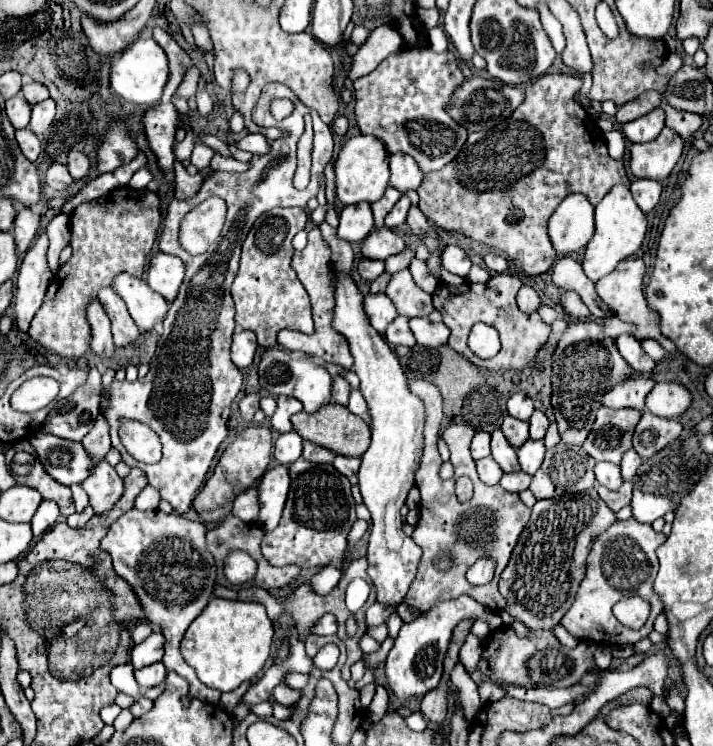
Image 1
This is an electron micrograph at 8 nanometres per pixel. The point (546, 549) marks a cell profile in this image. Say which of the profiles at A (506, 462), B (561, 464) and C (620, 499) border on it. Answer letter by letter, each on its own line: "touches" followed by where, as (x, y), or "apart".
A: apart
B: touches (566, 493)
C: touches (603, 500)

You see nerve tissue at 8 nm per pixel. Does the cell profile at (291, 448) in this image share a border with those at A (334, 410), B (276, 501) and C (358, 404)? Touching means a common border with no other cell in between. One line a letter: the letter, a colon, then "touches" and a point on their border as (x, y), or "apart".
A: touches (299, 434)
B: touches (281, 463)
C: apart

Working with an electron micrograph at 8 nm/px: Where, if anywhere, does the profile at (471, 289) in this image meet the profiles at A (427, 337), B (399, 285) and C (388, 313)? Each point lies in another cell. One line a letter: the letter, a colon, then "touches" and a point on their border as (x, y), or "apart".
A: touches (449, 332)
B: touches (432, 302)
C: apart

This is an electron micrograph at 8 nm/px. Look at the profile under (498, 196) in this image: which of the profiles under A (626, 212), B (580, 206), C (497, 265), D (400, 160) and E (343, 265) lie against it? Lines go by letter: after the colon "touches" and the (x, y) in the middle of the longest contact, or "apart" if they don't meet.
A: touches (610, 189)
B: touches (555, 210)
C: touches (502, 255)
D: touches (421, 182)
E: apart

